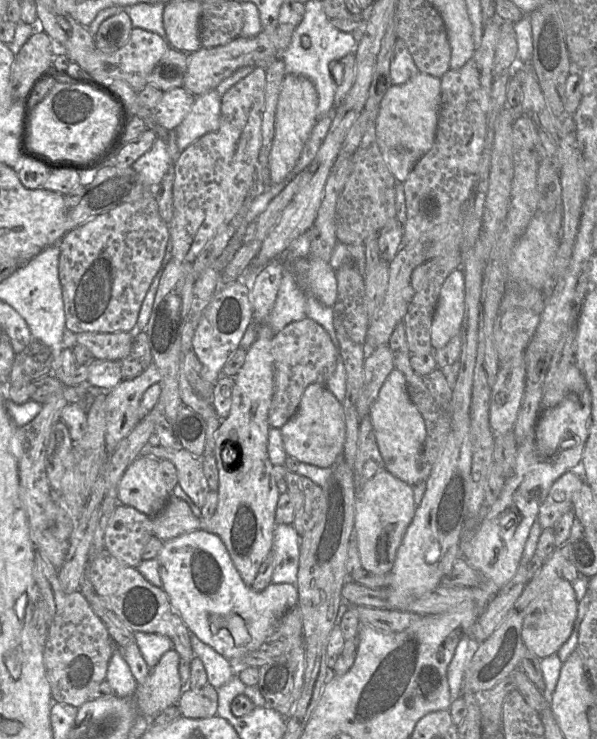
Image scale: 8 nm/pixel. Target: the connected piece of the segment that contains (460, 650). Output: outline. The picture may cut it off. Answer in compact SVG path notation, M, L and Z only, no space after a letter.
M464 635L455 648L447 669L447 679L452 700L461 698L465 671L479 644L480 642L472 635Z

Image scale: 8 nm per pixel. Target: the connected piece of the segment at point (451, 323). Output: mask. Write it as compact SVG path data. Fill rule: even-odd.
M461 268L453 270L442 284L431 326L433 350L444 347L461 332L465 311L465 275Z

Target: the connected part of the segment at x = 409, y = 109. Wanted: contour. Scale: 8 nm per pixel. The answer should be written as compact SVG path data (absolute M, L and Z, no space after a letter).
M421 72L406 83L392 85L384 96L376 119L376 137L382 156L399 183L407 180L418 160L433 146L440 101L440 78Z

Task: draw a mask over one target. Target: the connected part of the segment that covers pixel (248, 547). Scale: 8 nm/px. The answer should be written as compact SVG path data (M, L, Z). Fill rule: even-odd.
M280 258L266 263L258 272L250 289L257 337L247 350L245 362L234 377L233 401L228 417L222 420L216 432L214 454L216 458L219 487L218 504L209 519L196 517L189 505L171 494L165 508L152 518L152 534L163 542L184 533L203 529L220 537L242 580L252 586L259 568L273 548L276 526L275 512L282 493L276 484L273 464L268 456L268 413L274 394L274 359L272 340L275 332L265 324L271 313L285 273Z

